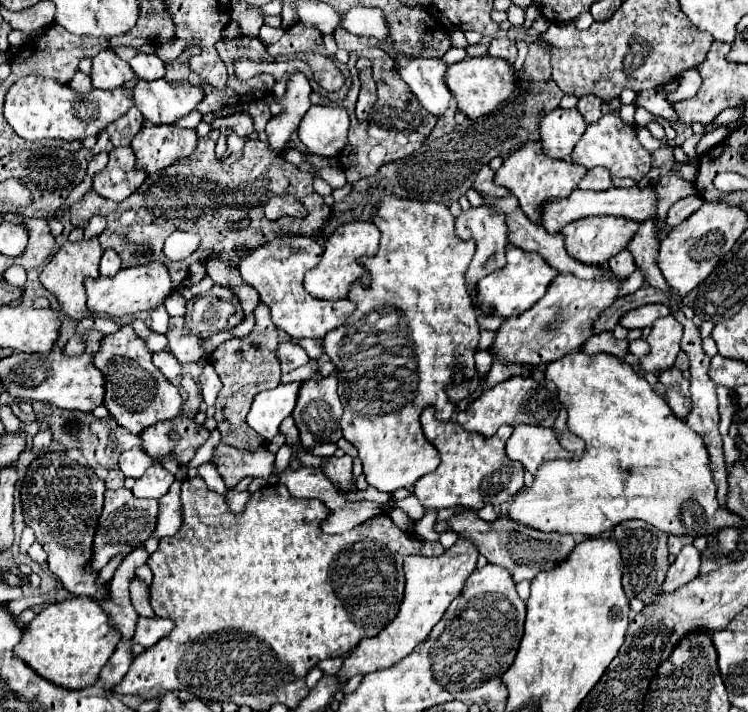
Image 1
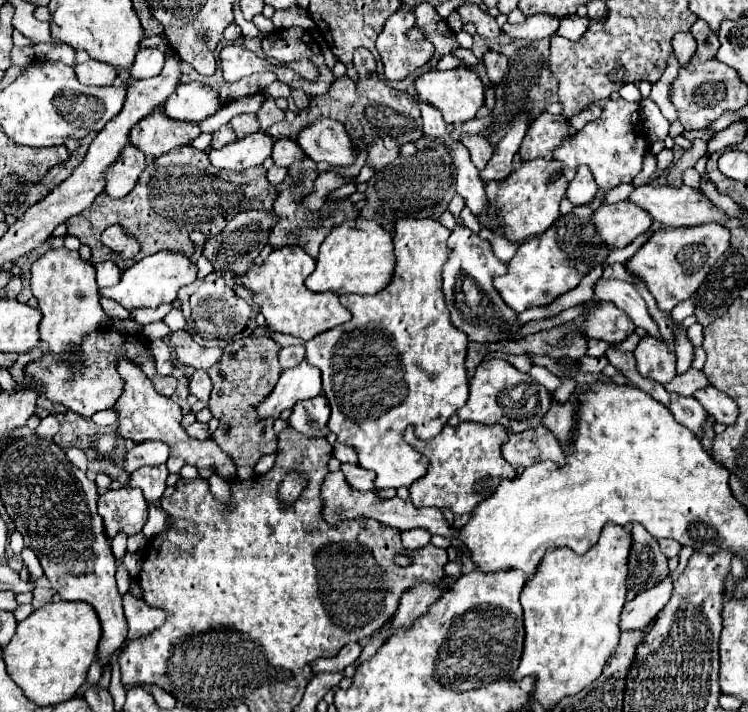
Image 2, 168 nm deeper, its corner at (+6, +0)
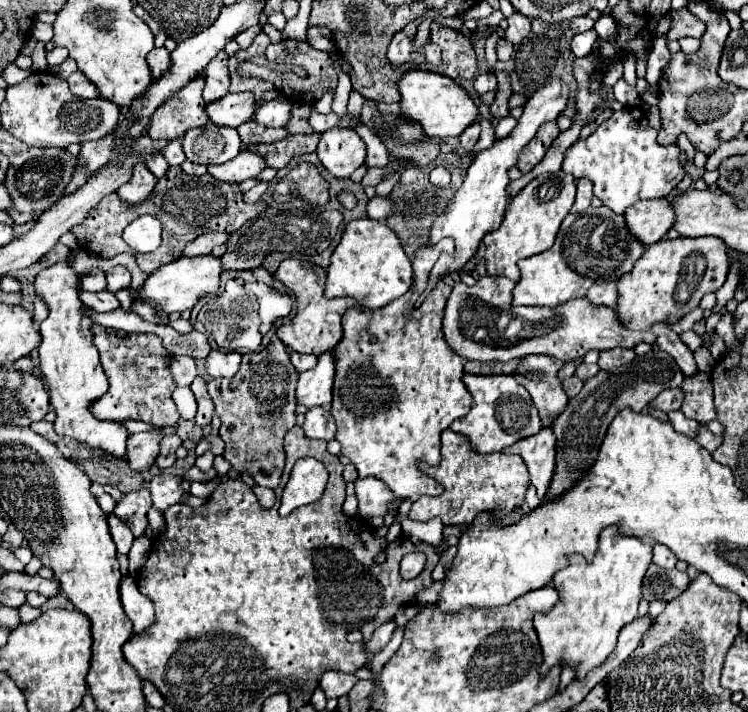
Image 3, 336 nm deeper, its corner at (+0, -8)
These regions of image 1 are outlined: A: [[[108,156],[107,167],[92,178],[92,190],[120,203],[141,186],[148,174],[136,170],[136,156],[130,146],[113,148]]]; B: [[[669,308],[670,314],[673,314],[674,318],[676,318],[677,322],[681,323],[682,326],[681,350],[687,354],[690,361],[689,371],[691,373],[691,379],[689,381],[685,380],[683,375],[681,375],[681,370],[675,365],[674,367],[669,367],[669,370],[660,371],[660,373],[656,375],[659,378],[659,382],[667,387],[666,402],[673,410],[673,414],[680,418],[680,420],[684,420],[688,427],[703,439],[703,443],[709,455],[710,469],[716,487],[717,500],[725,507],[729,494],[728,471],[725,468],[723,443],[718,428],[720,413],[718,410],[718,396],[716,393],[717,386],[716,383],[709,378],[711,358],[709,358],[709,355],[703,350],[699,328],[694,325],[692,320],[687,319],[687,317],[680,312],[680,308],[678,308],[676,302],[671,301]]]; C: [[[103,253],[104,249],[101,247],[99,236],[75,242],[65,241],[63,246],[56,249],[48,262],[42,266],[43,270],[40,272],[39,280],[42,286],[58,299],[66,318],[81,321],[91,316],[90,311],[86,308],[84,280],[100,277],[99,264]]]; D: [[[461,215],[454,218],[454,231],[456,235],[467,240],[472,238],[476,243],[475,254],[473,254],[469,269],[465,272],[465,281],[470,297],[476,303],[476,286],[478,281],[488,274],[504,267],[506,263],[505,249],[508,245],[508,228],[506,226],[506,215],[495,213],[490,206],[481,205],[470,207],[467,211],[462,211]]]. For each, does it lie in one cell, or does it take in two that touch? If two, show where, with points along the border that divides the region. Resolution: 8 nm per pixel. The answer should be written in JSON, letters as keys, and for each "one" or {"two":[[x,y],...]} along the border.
{"A":"one","B":{"two":[[690,380],[691,408],[684,419]]},"C":"one","D":"one"}

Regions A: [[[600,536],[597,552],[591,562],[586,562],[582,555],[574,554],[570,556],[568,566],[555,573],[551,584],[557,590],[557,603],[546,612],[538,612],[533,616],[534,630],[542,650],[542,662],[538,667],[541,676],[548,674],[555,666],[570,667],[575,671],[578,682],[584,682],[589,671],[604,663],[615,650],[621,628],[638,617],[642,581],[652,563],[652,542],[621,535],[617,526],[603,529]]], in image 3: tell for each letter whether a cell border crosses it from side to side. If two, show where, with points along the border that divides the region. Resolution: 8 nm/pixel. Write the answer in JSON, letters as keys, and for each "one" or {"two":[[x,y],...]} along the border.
{"A":"one"}

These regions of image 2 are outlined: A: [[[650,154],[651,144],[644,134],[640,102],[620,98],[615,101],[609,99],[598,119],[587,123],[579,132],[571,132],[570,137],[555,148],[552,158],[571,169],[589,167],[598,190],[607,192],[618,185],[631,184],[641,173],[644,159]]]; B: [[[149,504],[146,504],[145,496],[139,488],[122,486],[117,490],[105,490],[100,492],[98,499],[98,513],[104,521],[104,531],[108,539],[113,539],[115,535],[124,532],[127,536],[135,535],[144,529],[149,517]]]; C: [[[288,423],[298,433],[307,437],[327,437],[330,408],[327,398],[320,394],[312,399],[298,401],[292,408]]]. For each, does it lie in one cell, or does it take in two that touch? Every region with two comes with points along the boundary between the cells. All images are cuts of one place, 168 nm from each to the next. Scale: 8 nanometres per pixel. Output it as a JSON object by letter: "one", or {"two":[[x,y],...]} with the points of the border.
{"A":"one","B":"one","C":"one"}

